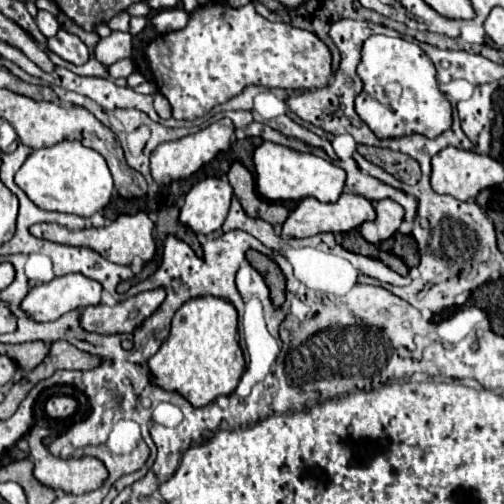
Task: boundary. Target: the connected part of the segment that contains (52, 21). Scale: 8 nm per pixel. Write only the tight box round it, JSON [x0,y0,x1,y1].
[34,10,60,38]

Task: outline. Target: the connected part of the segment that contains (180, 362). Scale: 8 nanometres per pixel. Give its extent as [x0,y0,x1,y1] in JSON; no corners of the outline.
[148,294,244,406]

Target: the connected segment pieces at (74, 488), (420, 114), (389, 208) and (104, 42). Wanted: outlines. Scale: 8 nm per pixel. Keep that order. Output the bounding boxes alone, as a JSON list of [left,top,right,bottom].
[[28,432,108,494],[356,36,452,138],[360,198,404,244],[94,32,132,66]]

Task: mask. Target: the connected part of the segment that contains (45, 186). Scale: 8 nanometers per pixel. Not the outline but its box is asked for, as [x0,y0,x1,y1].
[16,142,114,216]

